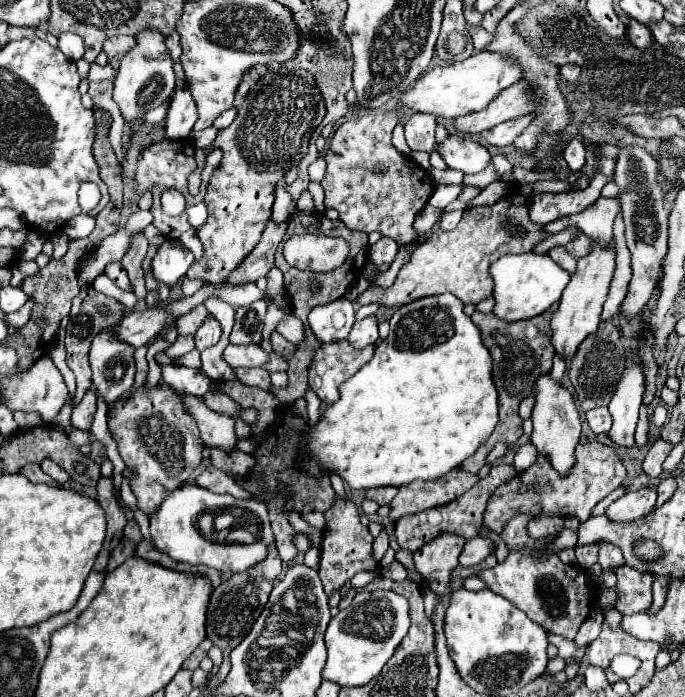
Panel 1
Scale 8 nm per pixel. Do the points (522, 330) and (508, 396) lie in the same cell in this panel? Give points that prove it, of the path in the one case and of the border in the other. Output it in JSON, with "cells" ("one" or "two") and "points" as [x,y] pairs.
{"cells":"one","points":[[509,363]]}

